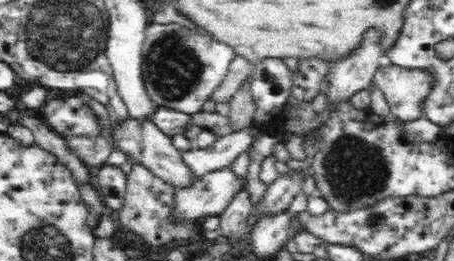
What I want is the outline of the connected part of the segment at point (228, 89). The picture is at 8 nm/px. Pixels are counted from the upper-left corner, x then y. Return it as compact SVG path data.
M236 55L231 62L228 73L222 83L211 94L213 102L228 102L228 100L250 80L253 74L253 63L243 56Z

